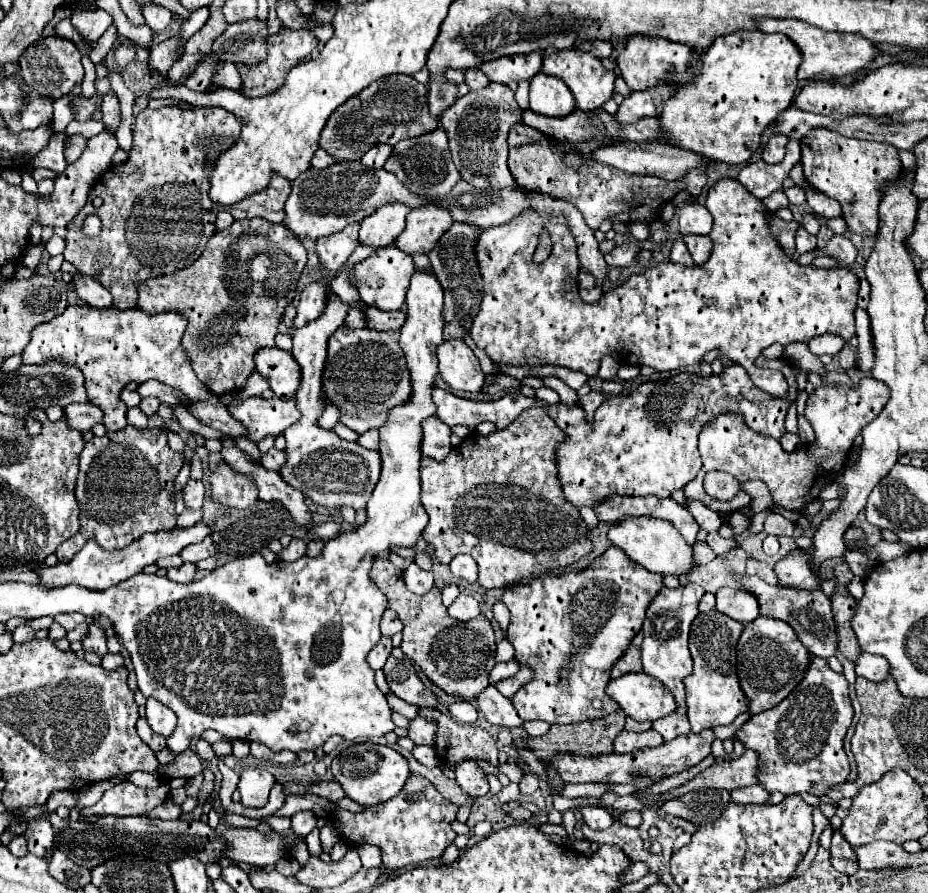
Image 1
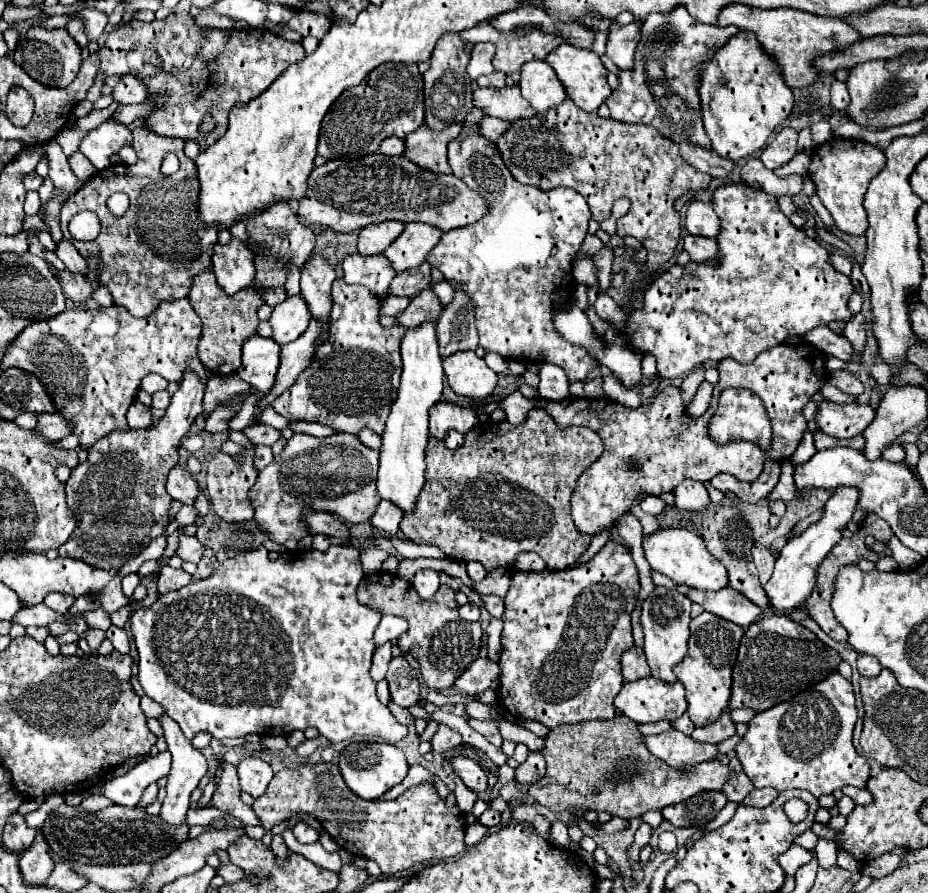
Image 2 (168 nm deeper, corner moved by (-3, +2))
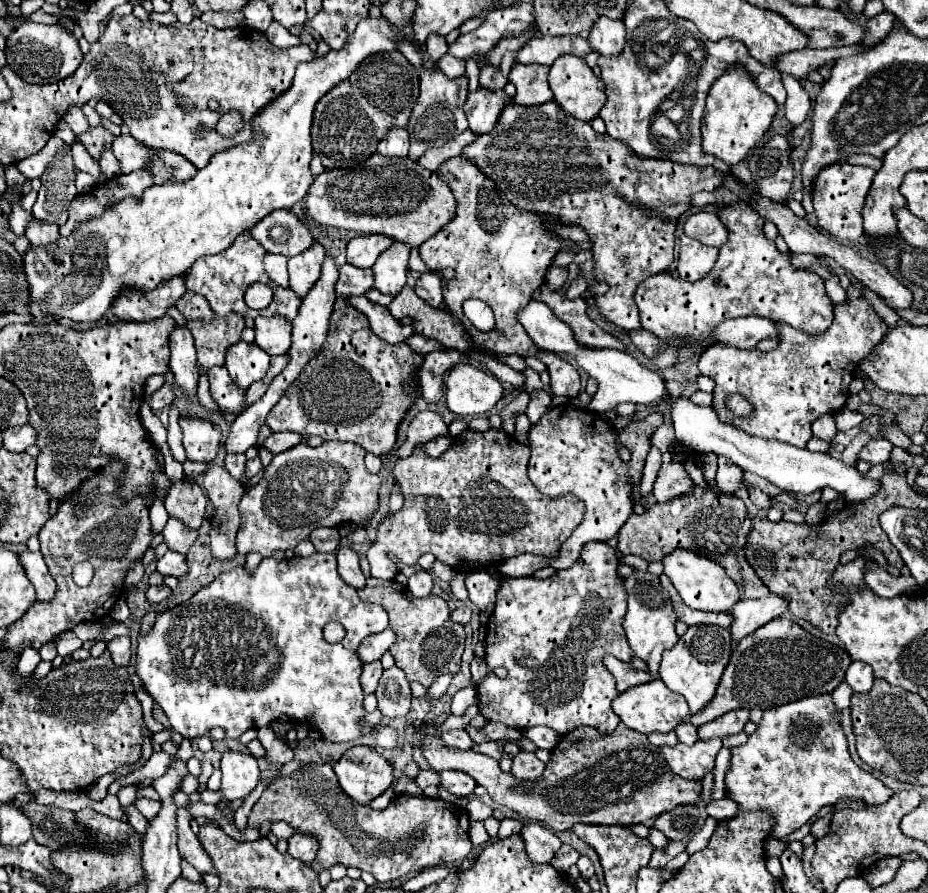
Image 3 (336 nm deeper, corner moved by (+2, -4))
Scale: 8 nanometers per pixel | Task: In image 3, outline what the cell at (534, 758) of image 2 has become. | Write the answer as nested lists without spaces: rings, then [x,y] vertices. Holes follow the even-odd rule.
[[[520,752],[512,760],[512,774],[518,780],[536,780],[544,772],[544,762],[540,762],[532,752]]]

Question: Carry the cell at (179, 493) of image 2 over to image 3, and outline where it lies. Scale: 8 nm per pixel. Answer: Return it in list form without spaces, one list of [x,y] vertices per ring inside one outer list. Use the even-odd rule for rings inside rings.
[[[176,480],[170,484],[166,492],[164,506],[170,516],[198,530],[204,520],[206,496],[204,496],[204,490],[194,480]]]

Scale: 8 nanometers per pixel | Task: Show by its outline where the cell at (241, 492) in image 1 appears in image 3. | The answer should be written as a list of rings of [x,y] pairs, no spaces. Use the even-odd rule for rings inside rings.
[[[208,466],[204,472],[204,490],[216,510],[210,530],[212,554],[218,560],[232,558],[236,554],[234,542],[240,528],[238,502],[244,494],[244,486],[234,480],[222,466]]]

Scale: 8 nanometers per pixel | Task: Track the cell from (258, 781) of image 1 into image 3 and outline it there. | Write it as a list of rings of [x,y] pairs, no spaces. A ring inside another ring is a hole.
[[[224,752],[220,760],[220,770],[222,770],[222,786],[218,791],[205,790],[201,793],[200,801],[205,804],[218,803],[220,798],[236,800],[236,798],[246,798],[260,782],[260,768],[258,760],[250,754],[240,754],[240,752]]]

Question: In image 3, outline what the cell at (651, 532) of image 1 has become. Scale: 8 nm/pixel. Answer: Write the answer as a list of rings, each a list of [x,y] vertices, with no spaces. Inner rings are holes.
[[[674,550],[662,558],[664,574],[670,578],[678,594],[682,596],[684,604],[694,610],[710,610],[710,612],[728,612],[732,606],[740,600],[736,582],[710,558],[702,558],[700,554],[694,554],[692,550]]]

